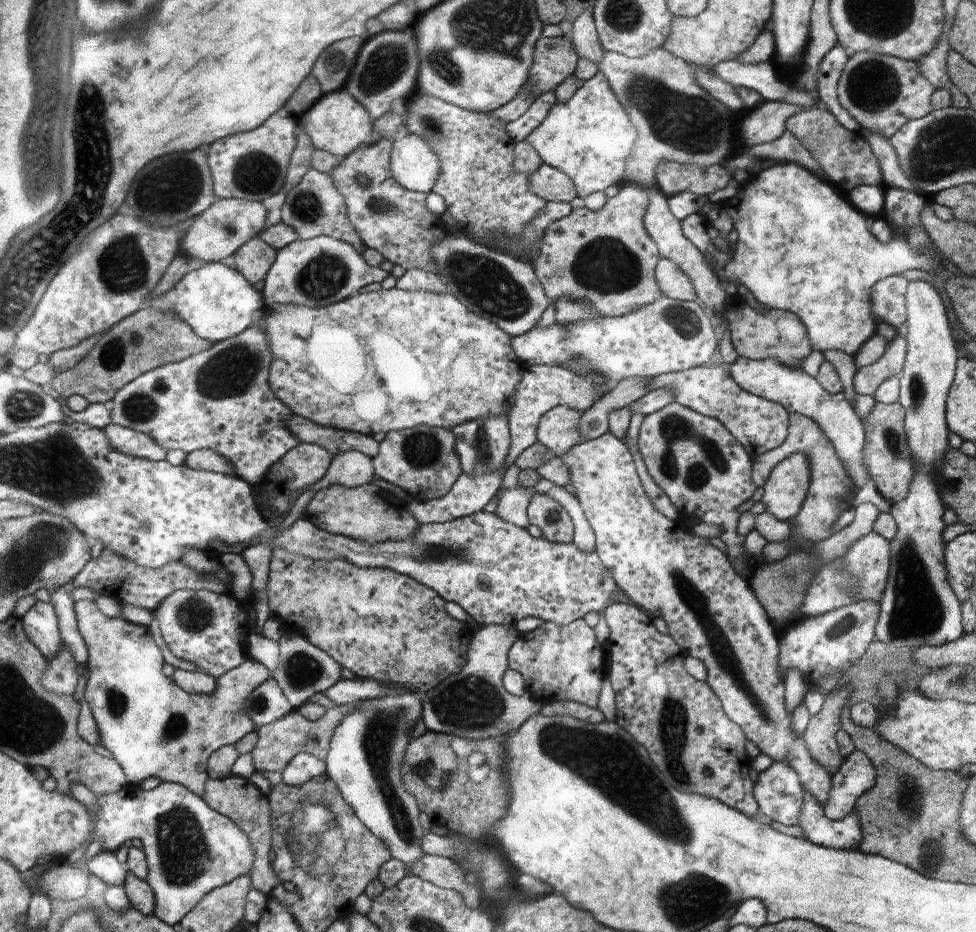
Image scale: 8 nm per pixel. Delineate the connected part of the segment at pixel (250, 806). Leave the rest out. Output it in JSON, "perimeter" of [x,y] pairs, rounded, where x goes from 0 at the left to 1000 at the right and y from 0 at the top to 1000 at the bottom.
{"perimeter":[[[237,832],[227,837],[213,837],[211,841],[211,861],[223,872],[236,876],[240,884],[252,894],[256,908],[260,911],[259,931],[254,936],[256,951],[260,955],[266,955],[275,962],[287,948],[287,942],[281,937],[279,927],[279,881],[277,880],[277,864],[275,856],[268,852],[254,835]]]}

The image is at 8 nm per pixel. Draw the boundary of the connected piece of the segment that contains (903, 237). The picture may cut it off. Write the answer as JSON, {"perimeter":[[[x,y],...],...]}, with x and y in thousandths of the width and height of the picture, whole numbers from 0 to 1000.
{"perimeter":[[[795,175],[791,176],[788,180],[781,181],[768,191],[766,195],[758,198],[756,206],[742,219],[741,223],[746,229],[748,236],[750,236],[751,245],[756,249],[755,262],[748,264],[746,258],[725,238],[724,233],[715,227],[705,231],[698,237],[701,253],[703,253],[722,276],[727,276],[736,298],[740,297],[740,300],[748,303],[748,305],[753,308],[754,305],[760,305],[760,307],[763,307],[768,312],[768,315],[770,315],[779,327],[789,333],[803,333],[803,335],[811,335],[814,339],[818,339],[818,342],[824,348],[829,358],[829,366],[834,377],[844,378],[857,376],[865,378],[873,384],[882,377],[882,373],[898,358],[898,342],[894,338],[894,310],[895,305],[899,305],[900,300],[904,300],[904,298],[909,298],[910,296],[926,294],[928,290],[932,289],[944,290],[952,292],[959,297],[967,296],[967,298],[969,298],[967,281],[970,280],[970,278],[954,259],[951,260],[951,264],[935,266],[932,258],[930,258],[930,249],[928,249],[928,247],[920,247],[920,245],[917,244],[915,244],[914,258],[910,258],[910,262],[908,262],[907,259],[900,258],[893,249],[891,233],[889,231],[879,225],[879,223],[868,214],[868,210],[856,202],[851,195],[840,192],[840,189],[835,188],[834,185],[818,175]]]}

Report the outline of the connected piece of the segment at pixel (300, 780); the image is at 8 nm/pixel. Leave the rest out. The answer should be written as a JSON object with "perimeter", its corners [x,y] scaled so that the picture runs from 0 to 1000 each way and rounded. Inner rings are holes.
{"perimeter":[[[305,807],[289,826],[289,838],[296,843],[309,843],[316,837],[333,830],[334,827],[332,815],[316,809],[316,807]]]}

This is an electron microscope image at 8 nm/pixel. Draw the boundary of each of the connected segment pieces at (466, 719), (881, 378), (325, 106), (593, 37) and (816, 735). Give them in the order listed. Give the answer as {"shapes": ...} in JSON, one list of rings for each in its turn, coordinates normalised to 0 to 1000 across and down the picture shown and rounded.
{"shapes":[[[[518,671],[494,672],[485,680],[477,702],[477,715],[461,727],[455,727],[447,739],[432,747],[432,773],[439,783],[482,794],[512,792],[531,785],[543,768],[553,765],[556,755],[540,742],[531,748],[516,738],[515,724],[522,717],[522,696],[532,682],[528,672]]],[[[923,356],[910,368],[907,380],[901,386],[878,397],[875,408],[873,408],[877,422],[895,425],[899,416],[912,403],[921,403],[925,397],[928,378],[928,365]]],[[[352,94],[329,102],[309,124],[311,141],[316,143],[323,159],[350,170],[361,165],[365,159],[369,160],[375,152],[381,142],[381,126],[372,112]]],[[[605,6],[601,8],[586,25],[583,41],[587,43],[593,62],[600,62],[612,70],[619,62],[621,55],[615,47],[607,10]]],[[[867,737],[859,740],[859,742],[852,745],[852,747],[847,746],[842,761],[838,766],[832,767],[828,776],[828,781],[826,781],[826,785],[824,785],[824,796],[826,797],[826,803],[828,803],[830,811],[833,812],[834,818],[836,818],[838,822],[842,822],[846,828],[849,828],[851,834],[861,826],[862,820],[866,818],[866,813],[861,809],[856,788],[859,785],[859,782],[862,781],[861,765],[867,755],[867,749],[872,747],[872,742],[872,737]]]]}

